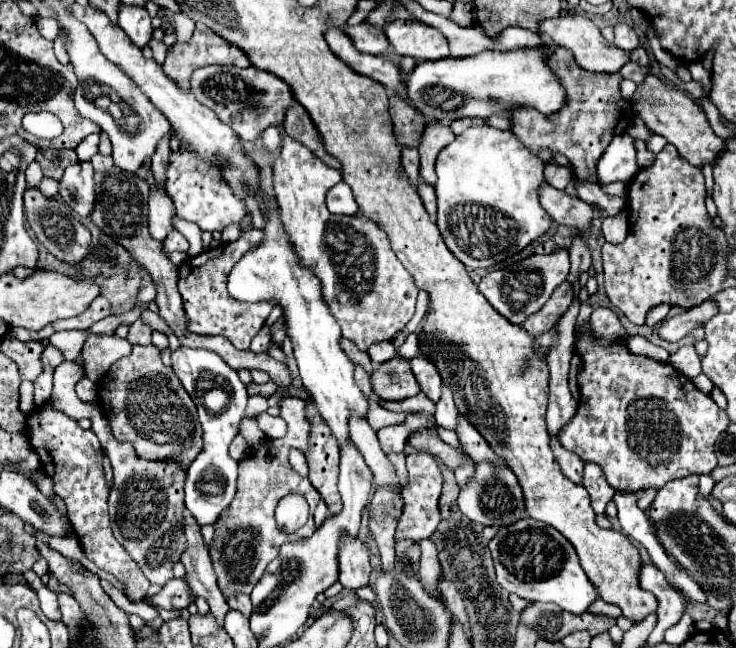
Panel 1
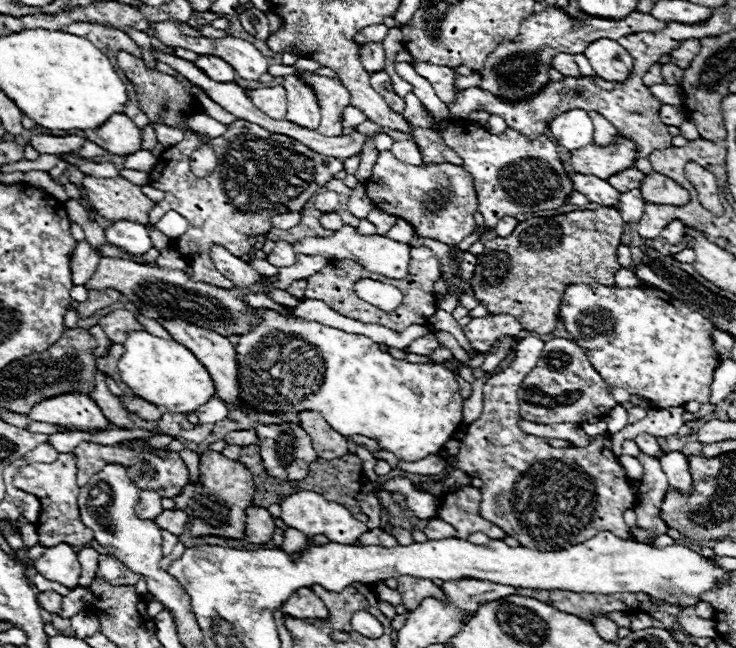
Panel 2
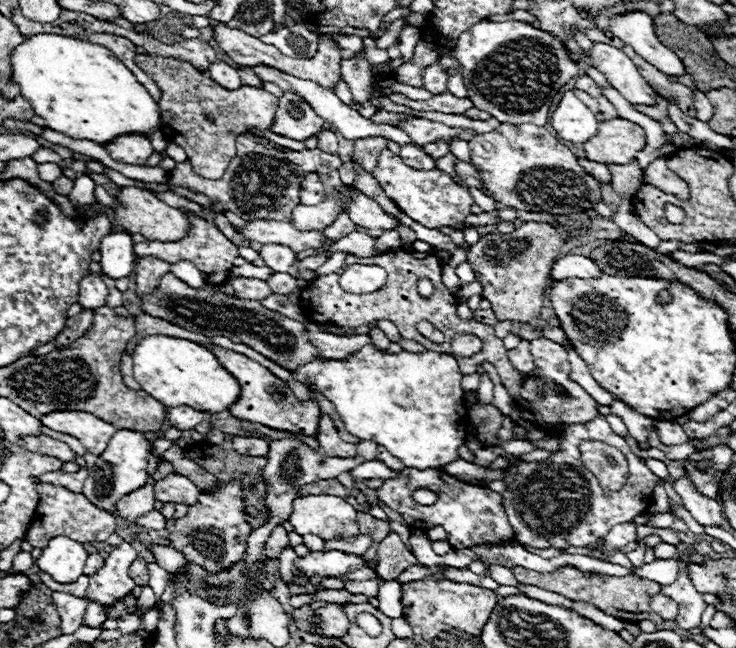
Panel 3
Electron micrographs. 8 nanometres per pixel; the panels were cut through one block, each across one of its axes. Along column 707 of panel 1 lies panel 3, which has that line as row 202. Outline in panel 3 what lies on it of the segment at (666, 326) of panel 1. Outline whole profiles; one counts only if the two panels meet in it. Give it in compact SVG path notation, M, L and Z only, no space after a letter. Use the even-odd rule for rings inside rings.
M306 174L302 180L302 190L300 190L300 202L306 206L320 204L326 198L326 188L320 182L318 174Z

